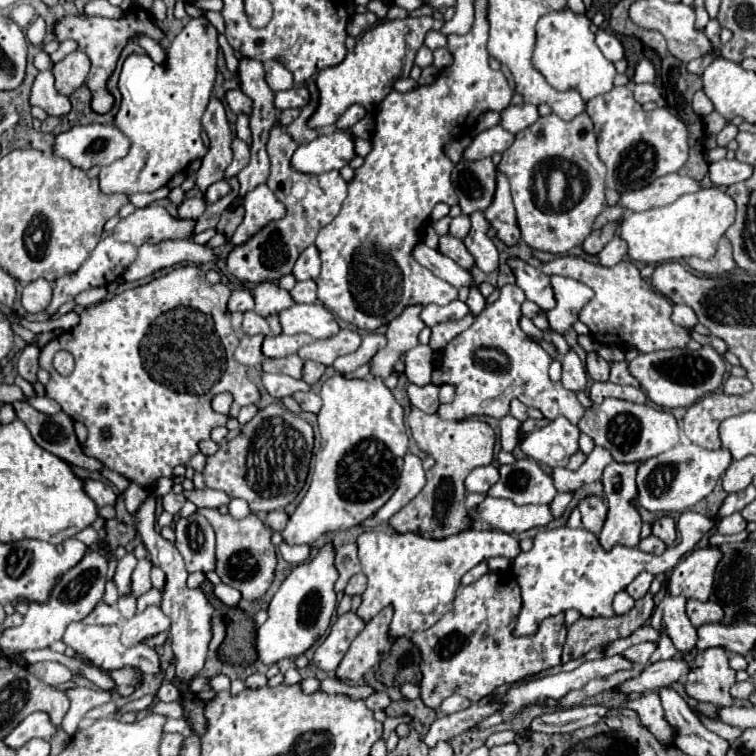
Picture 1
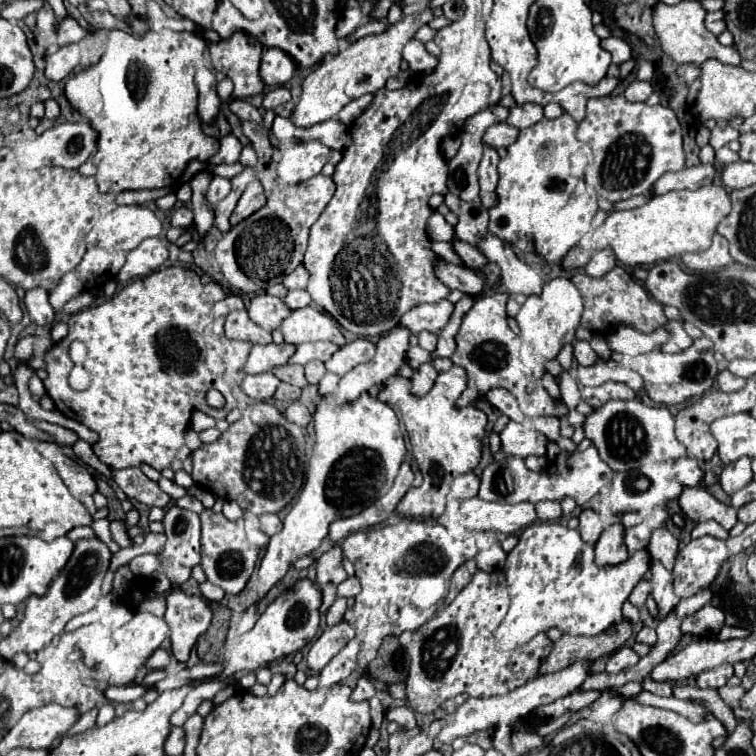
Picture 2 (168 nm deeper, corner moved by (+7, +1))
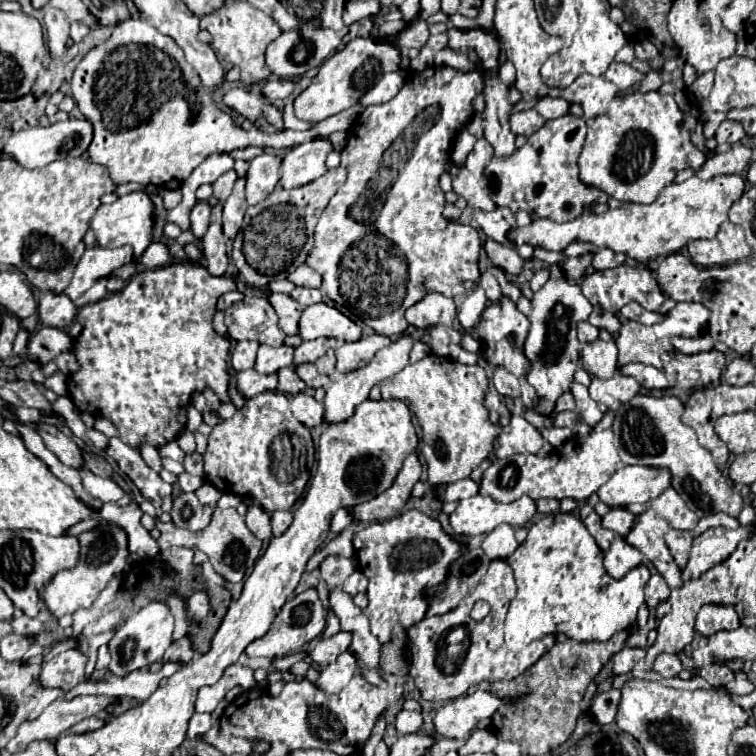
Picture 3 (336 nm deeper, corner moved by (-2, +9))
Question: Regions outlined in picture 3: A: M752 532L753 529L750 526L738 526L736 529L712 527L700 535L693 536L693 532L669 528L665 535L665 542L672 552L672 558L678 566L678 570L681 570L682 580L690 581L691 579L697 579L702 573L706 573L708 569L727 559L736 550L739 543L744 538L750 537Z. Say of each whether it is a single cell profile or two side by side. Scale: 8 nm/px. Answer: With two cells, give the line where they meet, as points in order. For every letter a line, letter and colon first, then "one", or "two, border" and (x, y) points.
A: two, border (694, 536), (688, 560), (681, 570)

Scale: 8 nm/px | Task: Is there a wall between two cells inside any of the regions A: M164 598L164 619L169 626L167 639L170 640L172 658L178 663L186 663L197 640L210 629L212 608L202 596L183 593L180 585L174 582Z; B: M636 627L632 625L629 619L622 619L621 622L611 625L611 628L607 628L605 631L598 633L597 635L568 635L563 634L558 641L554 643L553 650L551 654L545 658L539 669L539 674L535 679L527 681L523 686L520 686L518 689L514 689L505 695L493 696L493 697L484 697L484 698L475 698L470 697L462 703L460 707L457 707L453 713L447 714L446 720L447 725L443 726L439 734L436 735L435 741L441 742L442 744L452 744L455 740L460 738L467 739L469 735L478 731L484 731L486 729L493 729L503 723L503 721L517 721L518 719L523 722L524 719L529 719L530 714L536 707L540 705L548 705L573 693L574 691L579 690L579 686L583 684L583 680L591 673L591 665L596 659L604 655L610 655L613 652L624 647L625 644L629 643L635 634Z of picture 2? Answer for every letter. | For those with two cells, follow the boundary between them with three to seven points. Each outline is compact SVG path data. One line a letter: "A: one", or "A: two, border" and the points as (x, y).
A: one
B: two, border (591, 662), (589, 660), (575, 660), (563, 668), (540, 674)

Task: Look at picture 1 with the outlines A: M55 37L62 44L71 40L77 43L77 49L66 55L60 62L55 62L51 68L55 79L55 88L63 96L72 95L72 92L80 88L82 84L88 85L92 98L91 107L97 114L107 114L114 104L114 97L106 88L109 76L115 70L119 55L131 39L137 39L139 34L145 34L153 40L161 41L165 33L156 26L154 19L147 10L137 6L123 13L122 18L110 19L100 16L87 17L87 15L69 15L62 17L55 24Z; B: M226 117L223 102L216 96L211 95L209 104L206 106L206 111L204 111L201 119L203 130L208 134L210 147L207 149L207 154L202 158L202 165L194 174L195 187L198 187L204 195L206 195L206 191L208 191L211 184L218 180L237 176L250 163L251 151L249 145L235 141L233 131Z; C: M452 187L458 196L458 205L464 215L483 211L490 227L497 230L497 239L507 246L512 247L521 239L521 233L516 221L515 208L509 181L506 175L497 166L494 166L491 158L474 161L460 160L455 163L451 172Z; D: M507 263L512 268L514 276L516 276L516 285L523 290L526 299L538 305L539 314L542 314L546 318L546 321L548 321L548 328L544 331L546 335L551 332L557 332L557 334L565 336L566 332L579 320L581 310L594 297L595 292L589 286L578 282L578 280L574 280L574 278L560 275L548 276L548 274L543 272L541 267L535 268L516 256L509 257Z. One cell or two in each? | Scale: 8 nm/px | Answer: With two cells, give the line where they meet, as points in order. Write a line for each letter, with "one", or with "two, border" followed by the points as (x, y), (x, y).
A: two, border (76, 49), (79, 49), (90, 63), (85, 83)
B: two, border (234, 140), (230, 145), (232, 159), (224, 170), (225, 178)
C: two, border (496, 168), (494, 171), (495, 186), (493, 197), (482, 210)
D: two, border (551, 277), (549, 283), (555, 299), (554, 304), (550, 309), (539, 309)

